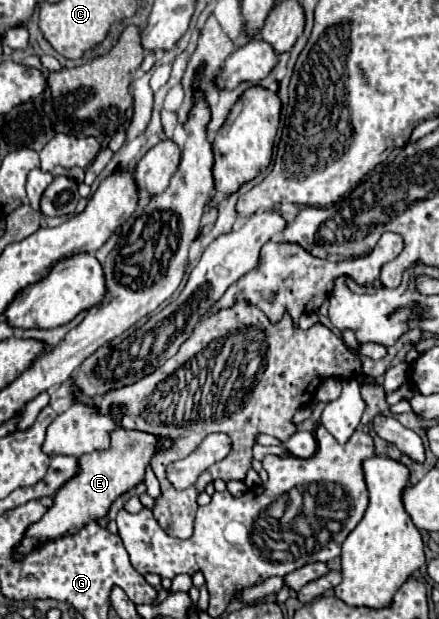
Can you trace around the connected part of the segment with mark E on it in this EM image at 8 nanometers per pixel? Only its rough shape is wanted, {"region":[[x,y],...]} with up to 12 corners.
{"region":[[118,429],[108,451],[80,457],[52,509],[30,525],[16,557],[104,517],[144,481],[158,447]]}

